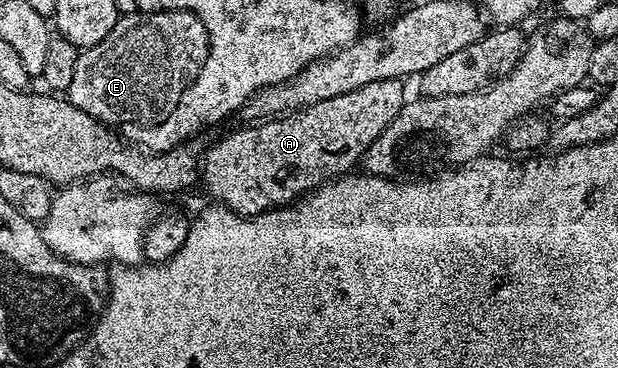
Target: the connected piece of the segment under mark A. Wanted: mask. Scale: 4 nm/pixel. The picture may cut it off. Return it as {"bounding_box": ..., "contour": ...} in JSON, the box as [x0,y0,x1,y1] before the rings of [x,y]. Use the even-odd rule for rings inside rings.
{"bounding_box":[200,79,408,216],"contour":[[[401,79],[397,80],[381,80],[380,82],[368,82],[368,86],[360,86],[360,90],[348,90],[348,94],[340,94],[337,98],[324,98],[324,102],[316,102],[307,108],[301,108],[299,112],[291,112],[281,118],[275,118],[259,123],[257,126],[242,126],[246,128],[238,128],[235,132],[230,132],[227,136],[222,137],[210,149],[205,149],[204,155],[200,160],[200,180],[210,191],[210,200],[222,204],[225,208],[231,208],[236,214],[241,216],[259,216],[261,212],[267,212],[270,208],[284,208],[288,204],[295,203],[302,199],[303,196],[314,191],[315,188],[322,187],[331,178],[337,178],[343,174],[349,173],[354,163],[361,161],[370,144],[376,142],[376,138],[380,138],[382,131],[388,127],[396,118],[396,114],[400,114],[400,110],[408,103],[408,95],[406,96],[406,88]]]}

